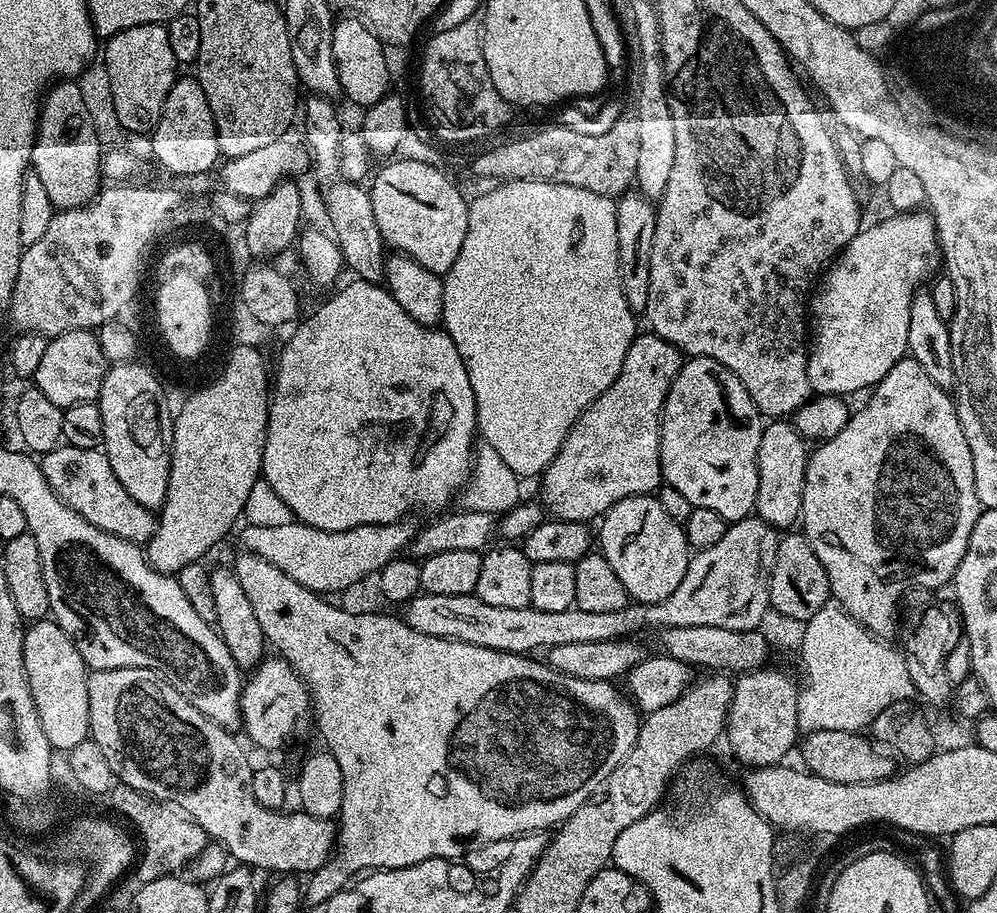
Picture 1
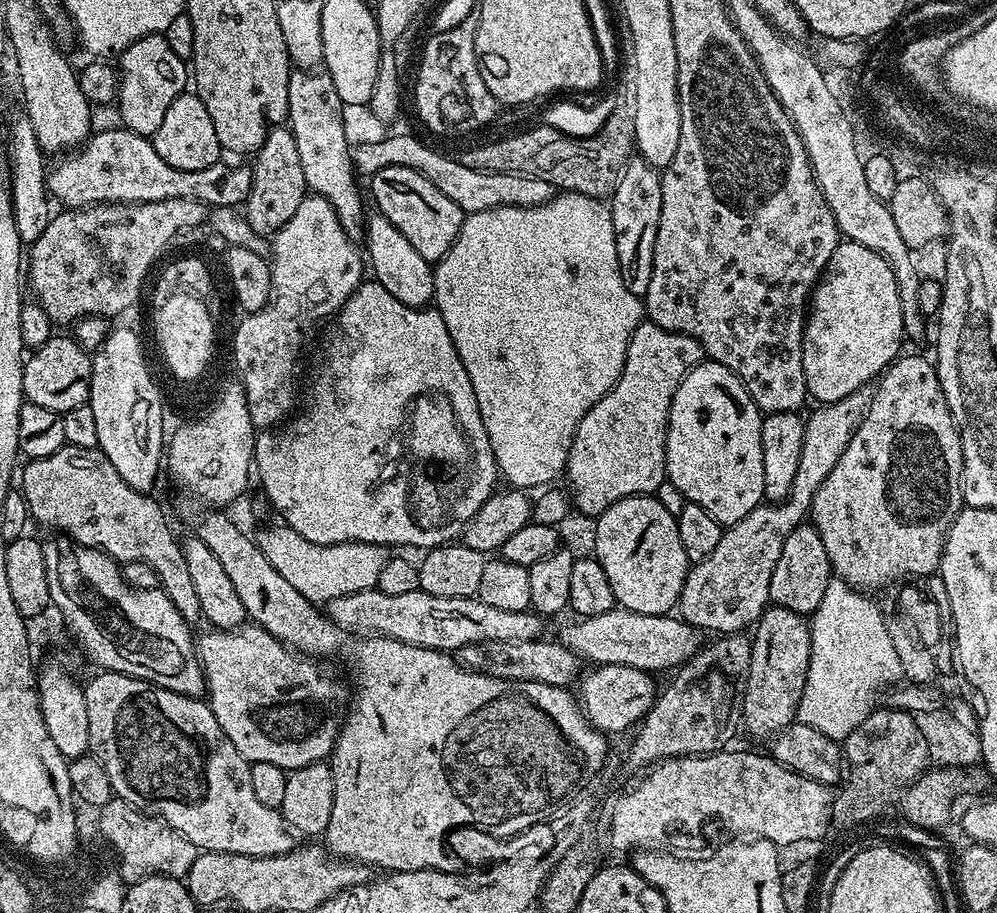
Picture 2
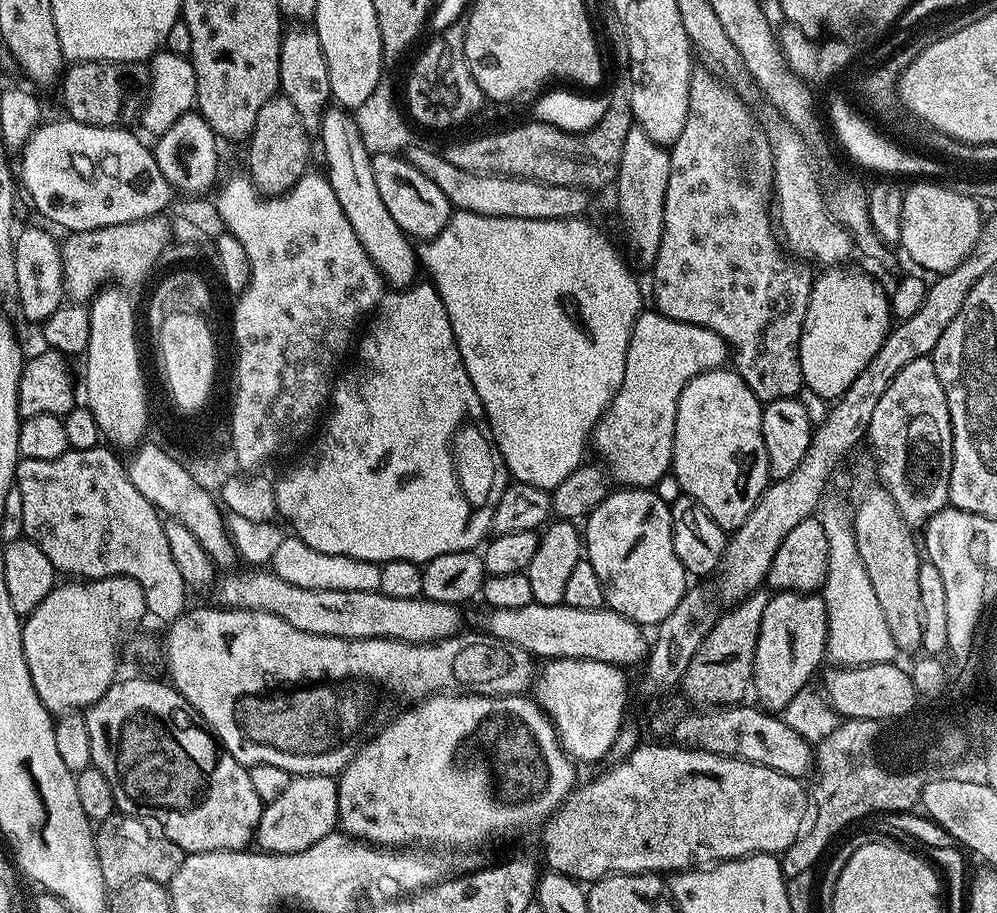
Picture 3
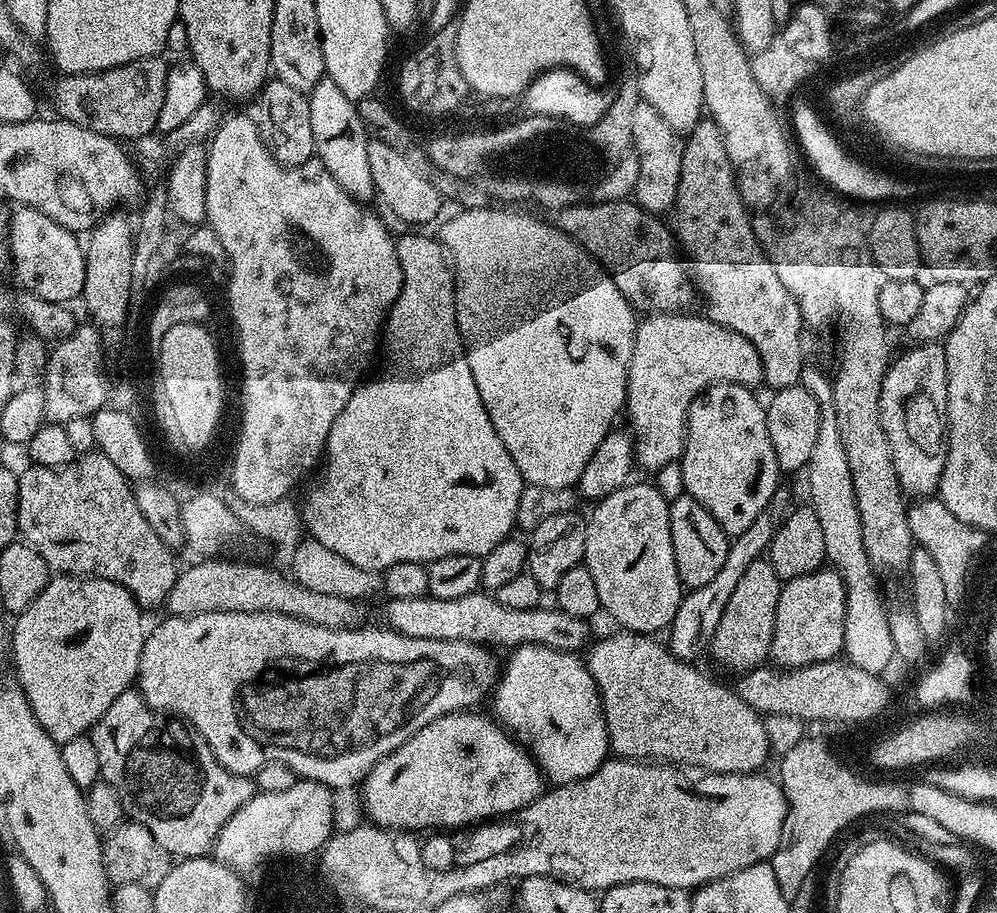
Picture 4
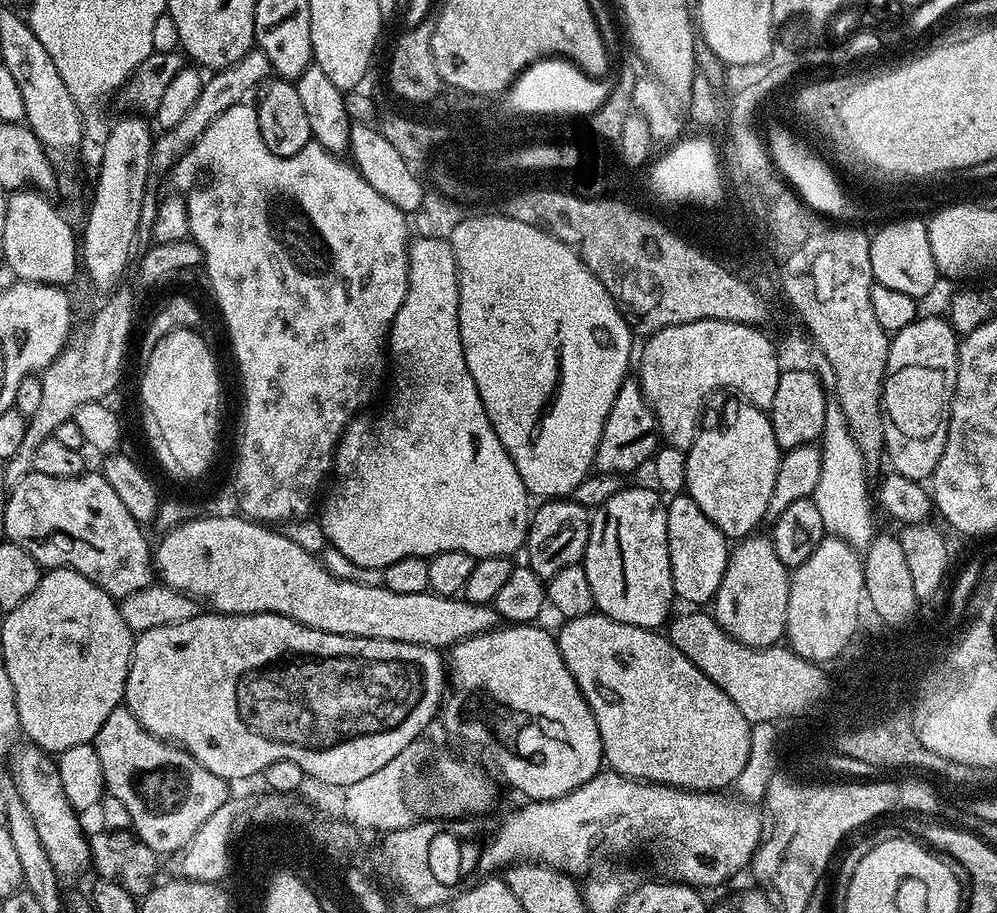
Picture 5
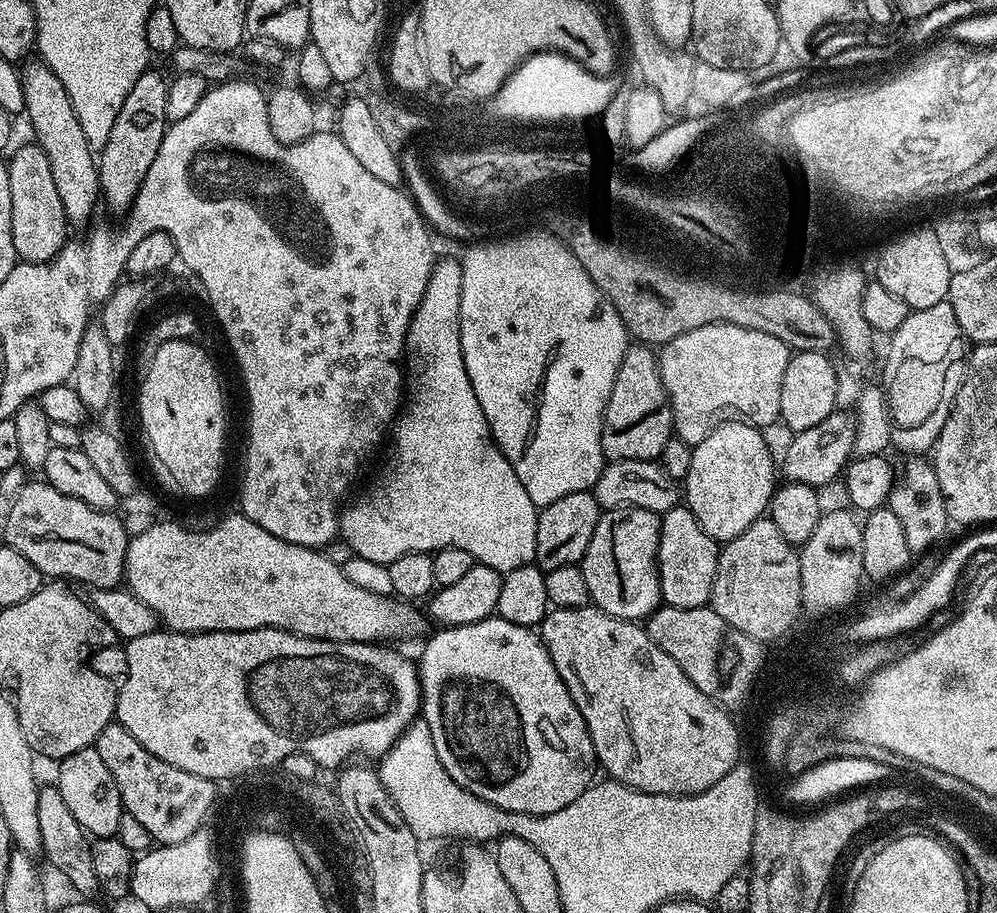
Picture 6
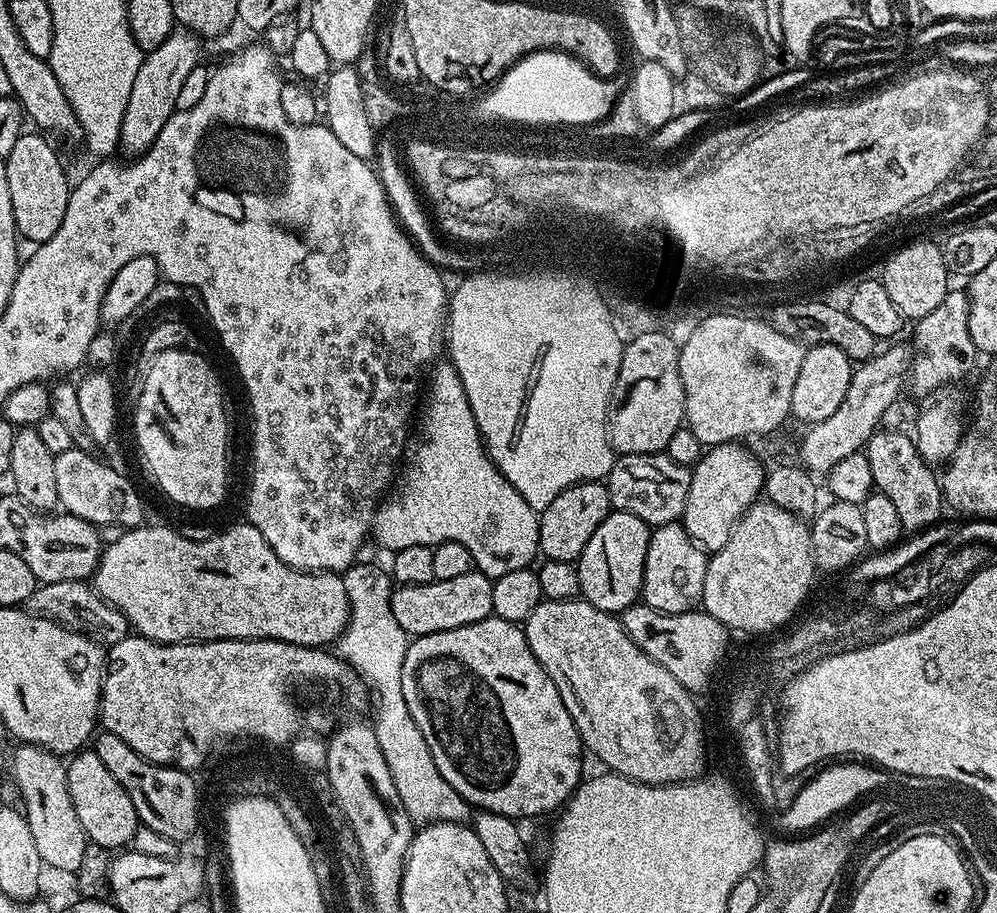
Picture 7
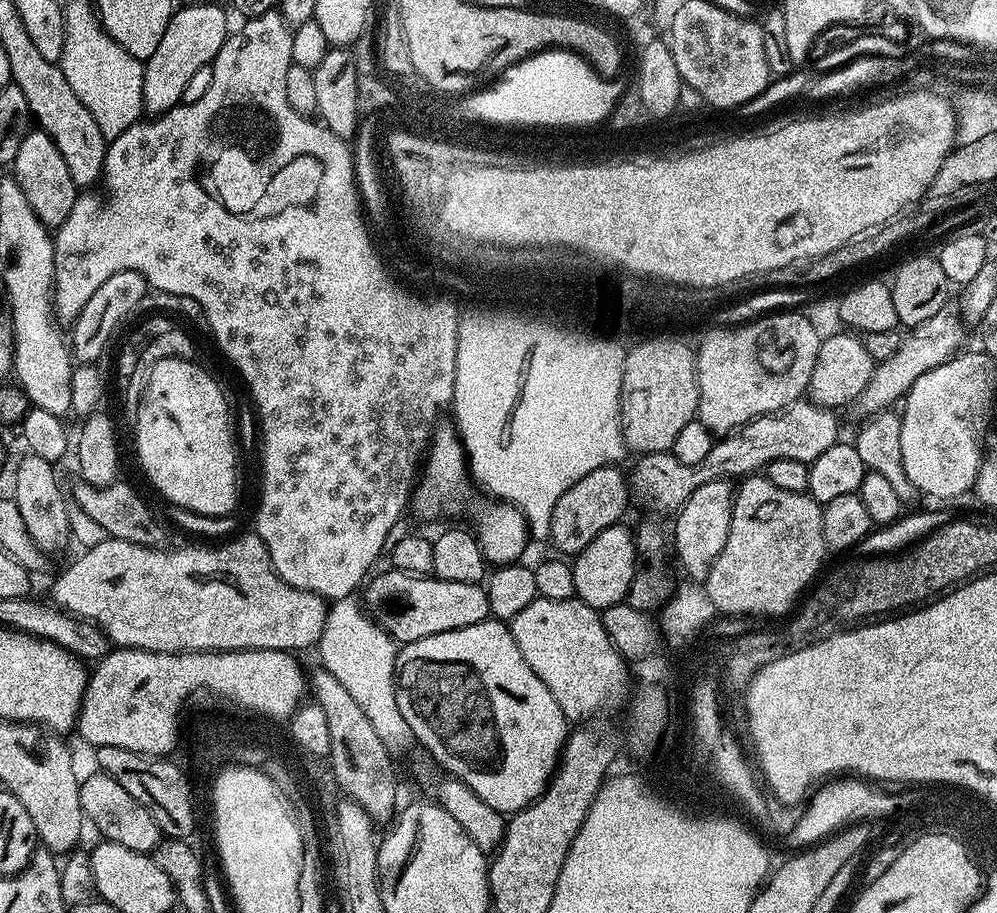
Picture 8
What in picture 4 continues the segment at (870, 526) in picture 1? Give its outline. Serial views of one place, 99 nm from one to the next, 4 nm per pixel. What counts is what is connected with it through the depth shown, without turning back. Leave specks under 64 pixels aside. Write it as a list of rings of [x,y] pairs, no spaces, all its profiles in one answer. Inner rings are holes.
[[[939,343],[917,344],[889,363],[880,391],[880,417],[890,438],[894,470],[901,489],[912,498],[928,498],[939,489],[948,457],[946,354]]]

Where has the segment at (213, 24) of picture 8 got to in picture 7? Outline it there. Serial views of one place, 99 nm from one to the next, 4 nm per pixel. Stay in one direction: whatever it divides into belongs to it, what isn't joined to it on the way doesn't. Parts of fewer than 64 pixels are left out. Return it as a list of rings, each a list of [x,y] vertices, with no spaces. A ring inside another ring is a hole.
[[[174,30],[153,52],[147,53],[138,66],[138,75],[134,77],[134,87],[130,90],[130,99],[126,102],[126,115],[122,118],[119,147],[129,152],[129,157],[135,158],[162,134],[162,126],[176,111],[178,94],[190,75],[201,63],[200,60],[201,37],[187,30]]]

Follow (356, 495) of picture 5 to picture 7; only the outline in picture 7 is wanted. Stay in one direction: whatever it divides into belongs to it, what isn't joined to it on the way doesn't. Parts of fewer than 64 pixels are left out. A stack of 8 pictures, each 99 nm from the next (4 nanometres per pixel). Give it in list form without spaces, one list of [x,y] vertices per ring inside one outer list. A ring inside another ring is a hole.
[[[451,362],[437,363],[427,377],[426,391],[423,393],[422,403],[418,408],[418,419],[415,421],[414,431],[411,433],[404,449],[402,467],[399,469],[394,481],[394,490],[389,491],[384,499],[380,501],[376,510],[376,517],[372,519],[371,535],[374,537],[374,540],[376,536],[377,542],[382,547],[389,548],[389,553],[392,554],[398,550],[406,550],[406,546],[426,546],[427,548],[432,548],[442,542],[458,542],[462,546],[466,546],[466,550],[470,550],[470,558],[475,571],[493,578],[502,574],[510,574],[513,570],[527,568],[533,563],[532,559],[537,559],[540,551],[539,515],[532,509],[530,502],[526,502],[526,498],[522,498],[522,494],[518,494],[518,490],[514,490],[514,486],[510,486],[510,482],[506,482],[506,478],[500,473],[496,463],[488,457],[488,451],[484,449],[484,440],[480,437],[478,422],[474,418],[474,410],[470,410],[470,398],[466,398],[466,390],[462,386],[462,378],[458,378],[458,370]]]

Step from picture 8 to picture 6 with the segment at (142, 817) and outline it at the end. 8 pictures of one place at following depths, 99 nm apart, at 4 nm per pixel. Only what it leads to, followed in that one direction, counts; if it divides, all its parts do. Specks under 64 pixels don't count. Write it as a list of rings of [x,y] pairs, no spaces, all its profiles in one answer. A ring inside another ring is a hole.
[[[96,747],[83,748],[74,754],[65,756],[59,761],[56,772],[56,780],[54,787],[62,794],[70,814],[74,814],[74,818],[78,818],[78,822],[83,826],[84,831],[92,838],[112,838],[115,837],[118,830],[118,822],[124,816],[124,803],[118,794],[118,782],[114,782],[114,774],[110,774],[110,770],[106,766],[106,762],[102,762],[102,758],[98,755]]]

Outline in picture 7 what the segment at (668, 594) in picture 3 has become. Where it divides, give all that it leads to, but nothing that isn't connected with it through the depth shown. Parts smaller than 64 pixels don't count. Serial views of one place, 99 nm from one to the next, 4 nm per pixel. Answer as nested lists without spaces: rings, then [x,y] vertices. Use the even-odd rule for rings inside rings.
[[[613,510],[590,534],[590,542],[582,550],[576,564],[580,596],[598,610],[619,614],[641,599],[642,574],[646,566],[646,546],[650,542],[650,526],[629,512]]]

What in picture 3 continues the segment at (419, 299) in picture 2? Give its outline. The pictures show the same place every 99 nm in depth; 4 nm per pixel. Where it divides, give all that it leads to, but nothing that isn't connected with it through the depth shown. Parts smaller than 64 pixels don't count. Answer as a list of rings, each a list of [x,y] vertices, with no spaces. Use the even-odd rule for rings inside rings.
[[[339,106],[325,108],[318,139],[324,151],[323,171],[338,198],[338,206],[342,206],[342,214],[346,214],[350,226],[354,226],[358,242],[362,242],[362,250],[370,254],[374,266],[393,289],[409,287],[417,279],[418,252],[415,247],[412,249],[413,241],[400,229],[398,222],[390,218],[390,210],[386,210],[386,202],[382,202],[378,194],[372,169],[373,154],[363,145],[353,113]]]

